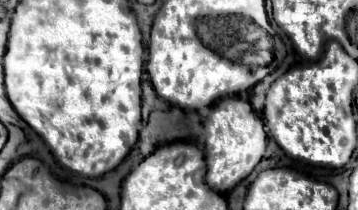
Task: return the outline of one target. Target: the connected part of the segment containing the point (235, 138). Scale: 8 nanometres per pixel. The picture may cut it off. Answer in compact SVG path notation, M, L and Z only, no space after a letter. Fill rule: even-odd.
M222 98L212 106L204 122L204 130L206 130L206 184L214 192L227 194L262 160L266 150L264 124L254 114L250 102L240 98Z

